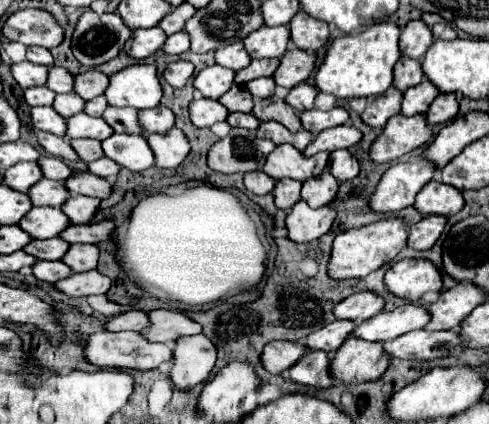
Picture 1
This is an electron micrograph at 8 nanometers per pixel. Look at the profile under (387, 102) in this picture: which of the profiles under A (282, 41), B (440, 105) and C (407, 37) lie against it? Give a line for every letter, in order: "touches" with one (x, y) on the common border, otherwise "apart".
A: apart
B: apart
C: apart

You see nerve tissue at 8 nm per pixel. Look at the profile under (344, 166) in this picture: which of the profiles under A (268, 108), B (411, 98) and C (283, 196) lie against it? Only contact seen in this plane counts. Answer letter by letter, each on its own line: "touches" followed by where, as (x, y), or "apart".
A: apart
B: apart
C: apart

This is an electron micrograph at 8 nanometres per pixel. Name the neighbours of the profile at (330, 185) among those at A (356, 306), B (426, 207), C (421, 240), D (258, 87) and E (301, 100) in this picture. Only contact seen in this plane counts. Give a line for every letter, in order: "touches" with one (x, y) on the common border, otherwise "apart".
A: apart
B: apart
C: apart
D: apart
E: apart

